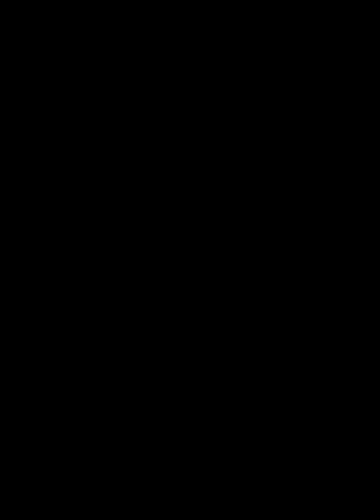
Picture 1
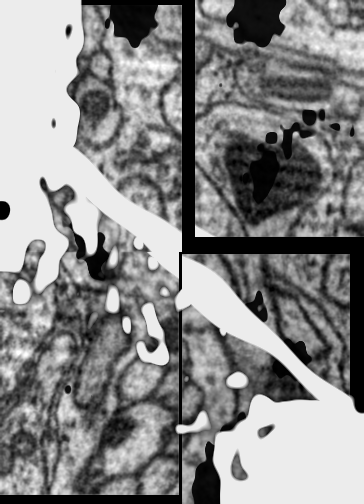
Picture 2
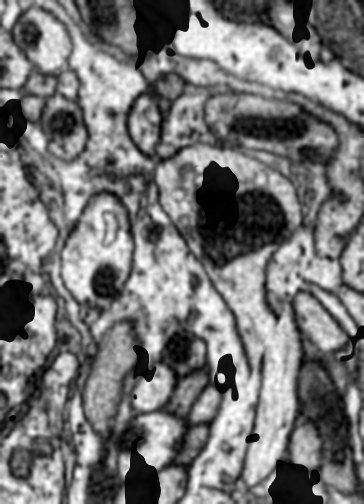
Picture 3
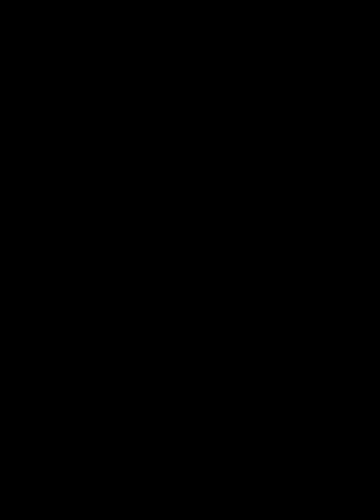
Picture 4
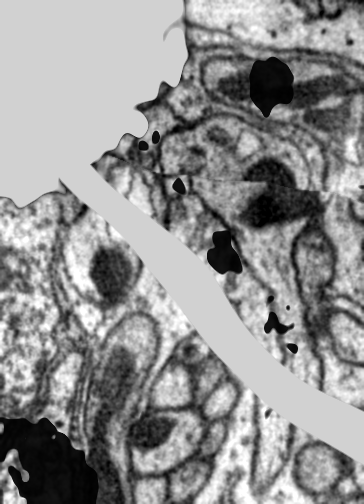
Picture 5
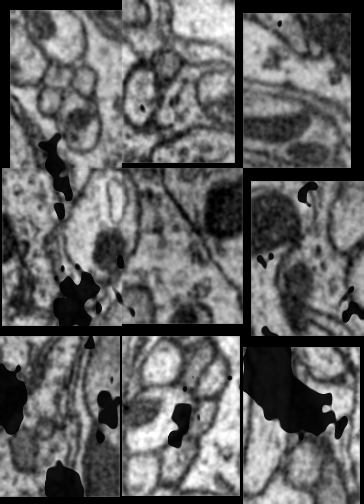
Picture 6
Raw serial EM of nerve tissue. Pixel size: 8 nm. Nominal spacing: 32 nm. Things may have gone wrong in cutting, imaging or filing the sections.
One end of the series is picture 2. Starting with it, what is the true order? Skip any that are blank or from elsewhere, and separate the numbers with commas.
2, 3, 6, 5

